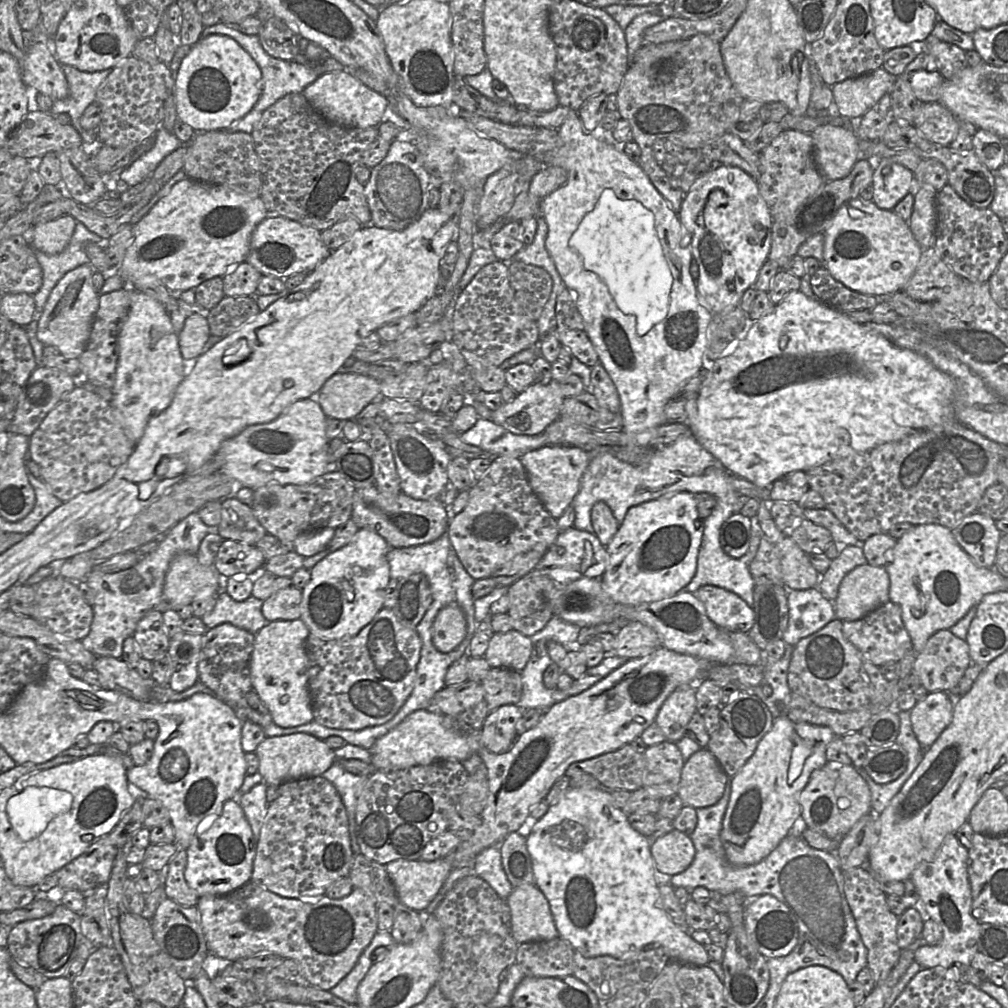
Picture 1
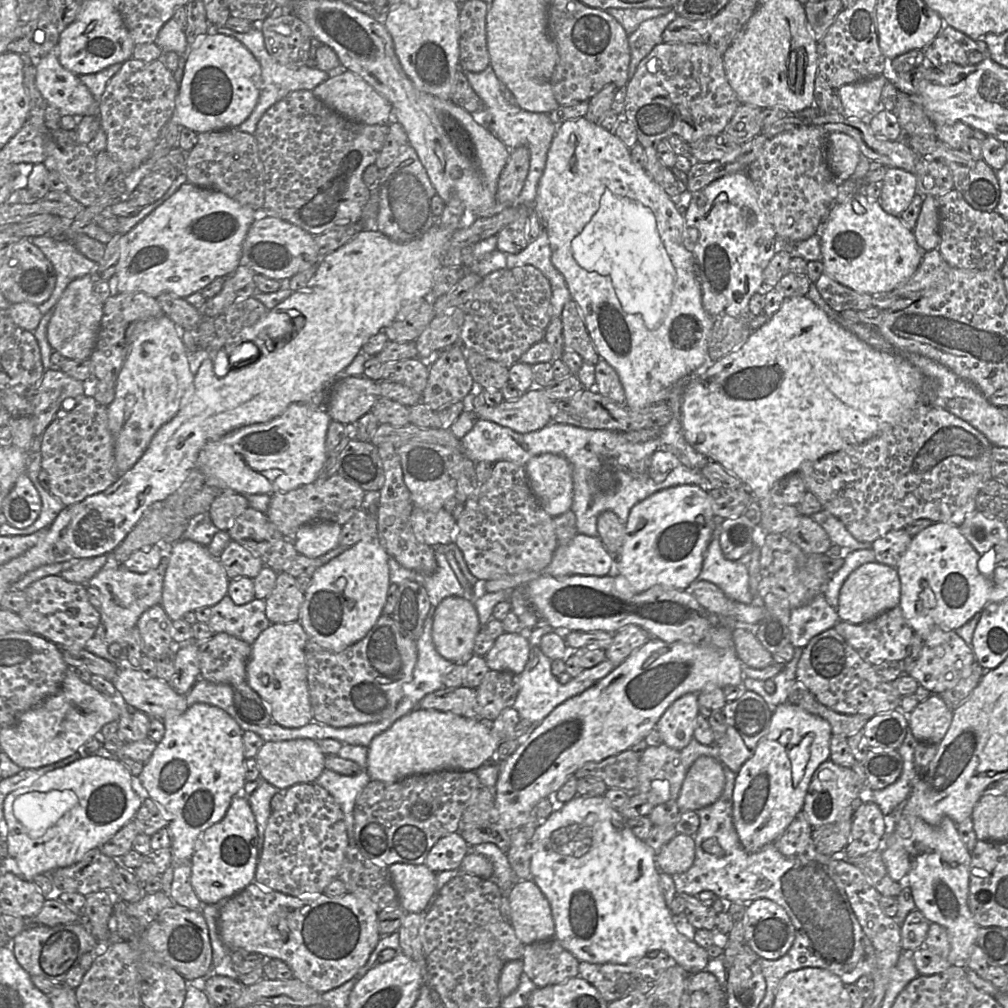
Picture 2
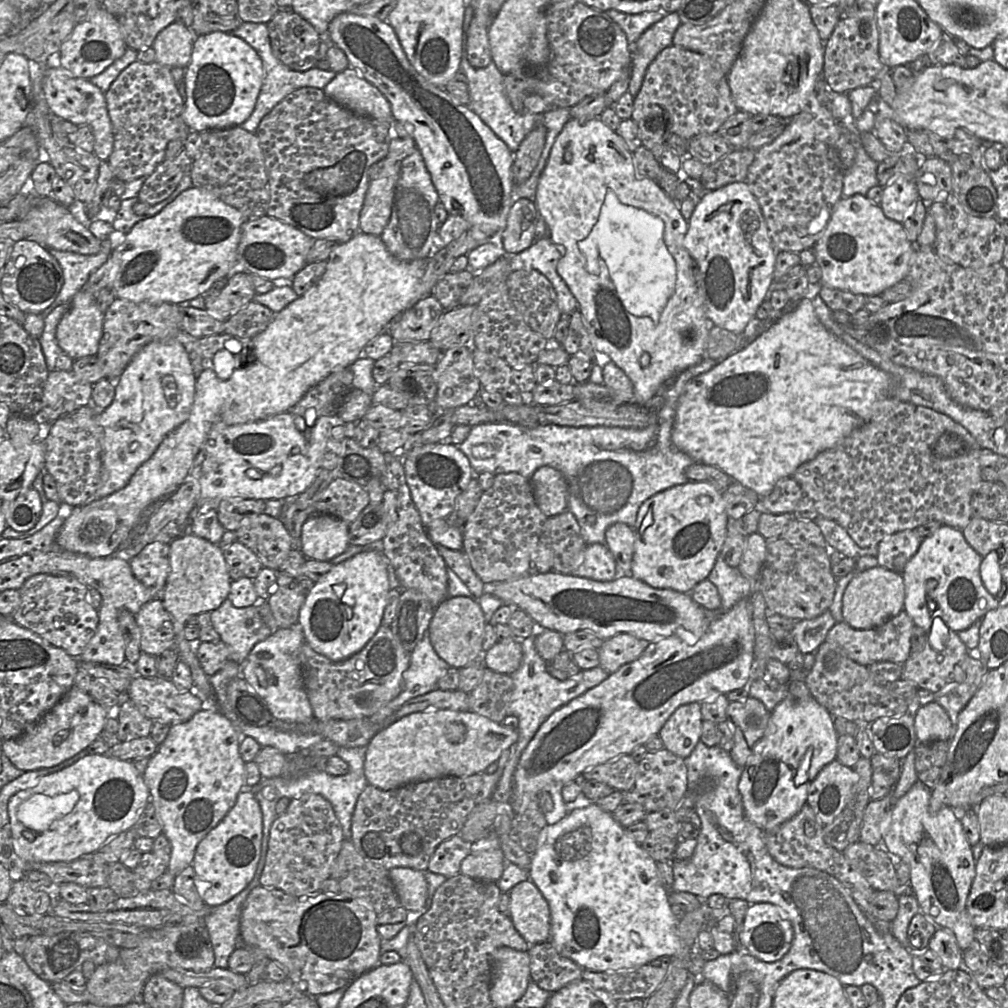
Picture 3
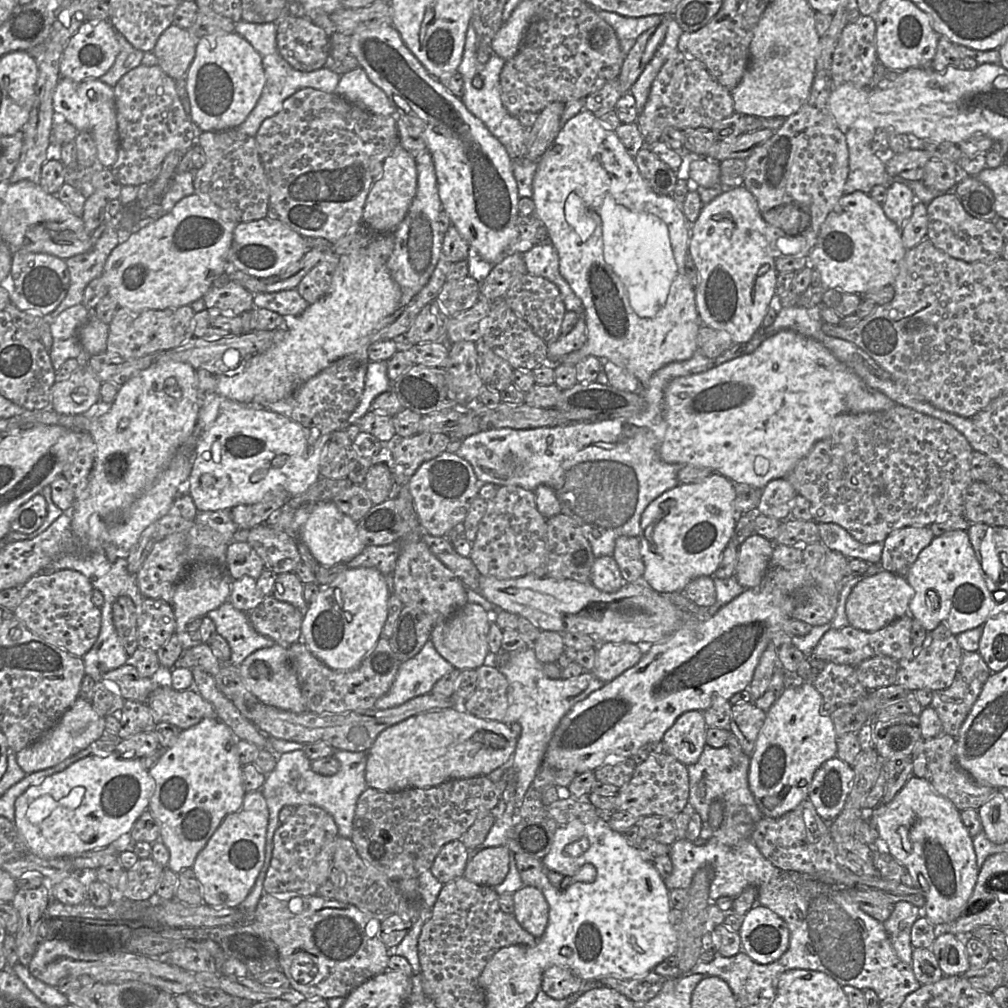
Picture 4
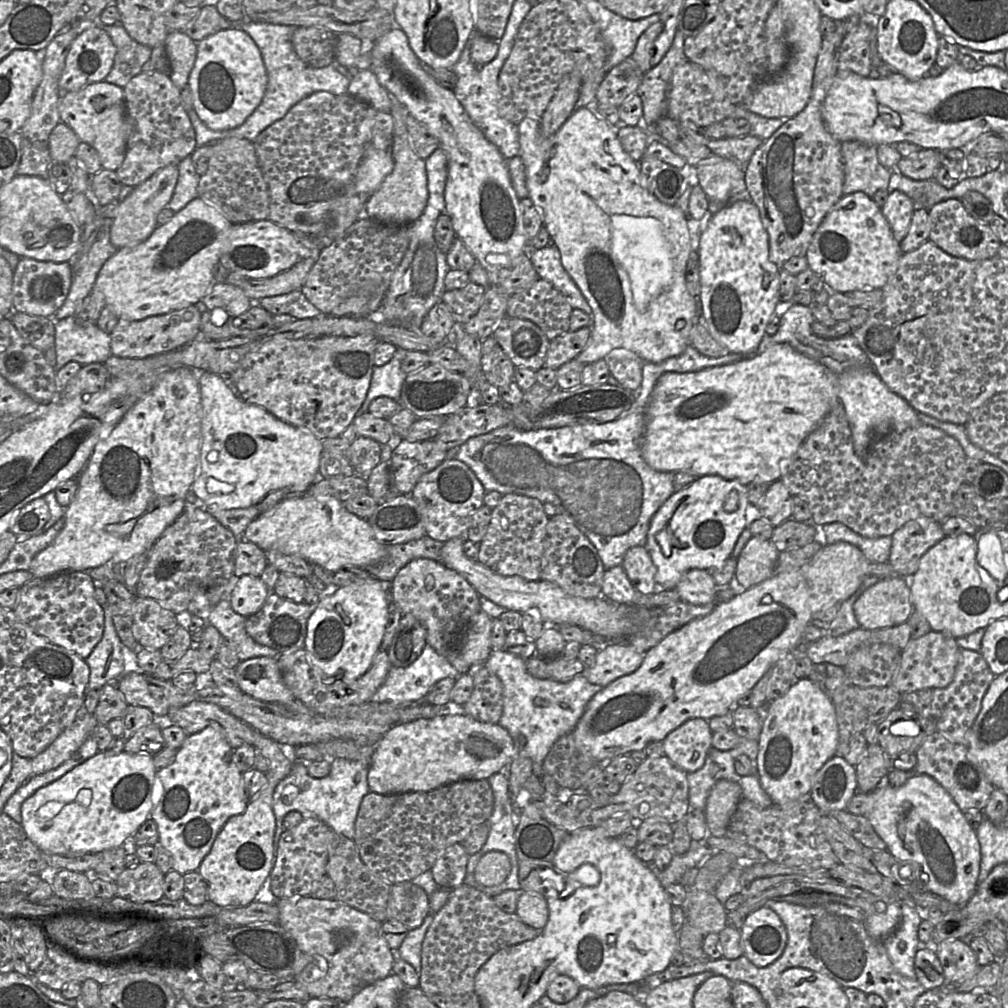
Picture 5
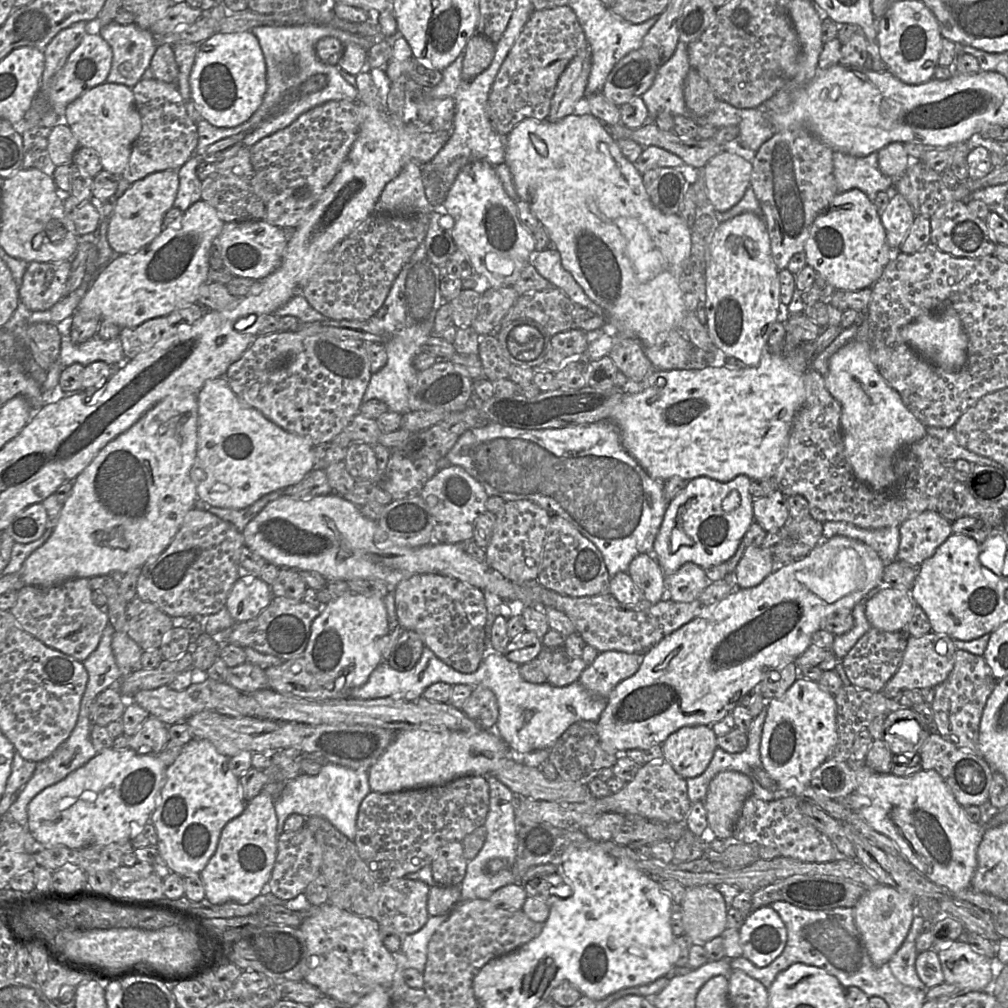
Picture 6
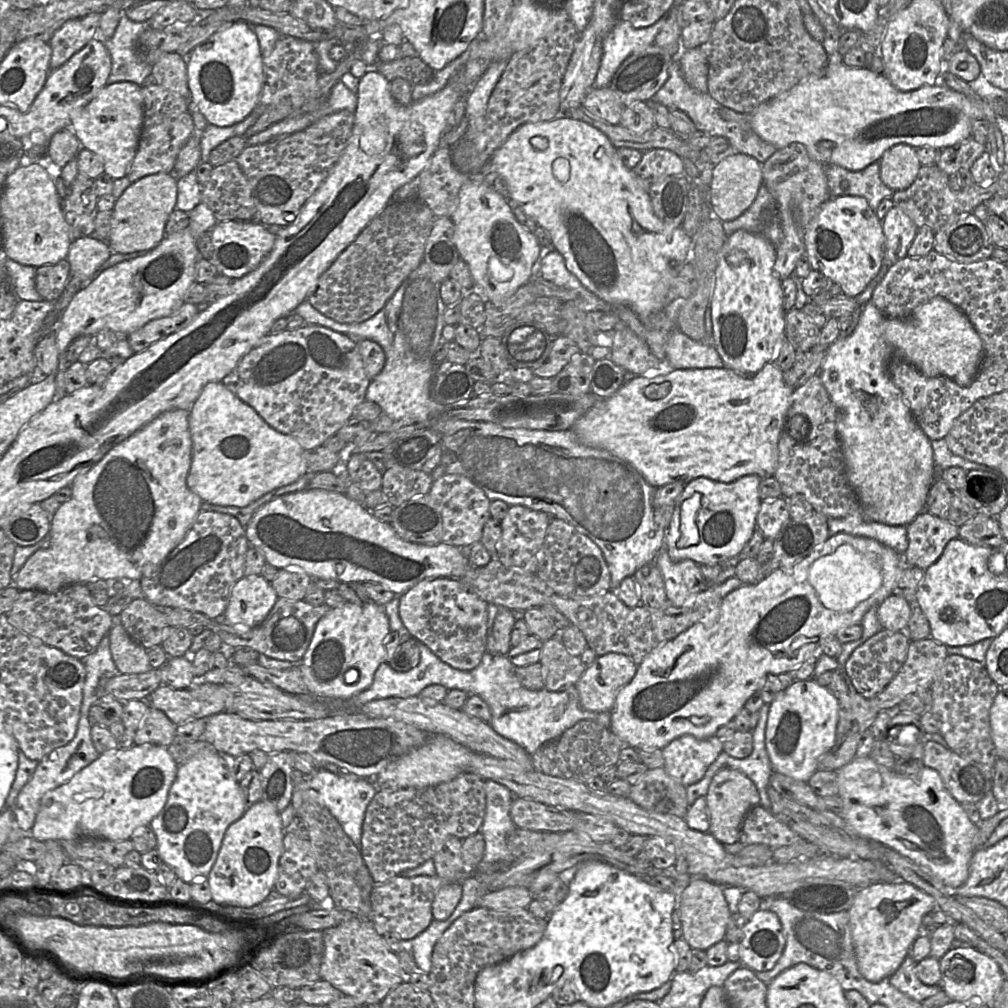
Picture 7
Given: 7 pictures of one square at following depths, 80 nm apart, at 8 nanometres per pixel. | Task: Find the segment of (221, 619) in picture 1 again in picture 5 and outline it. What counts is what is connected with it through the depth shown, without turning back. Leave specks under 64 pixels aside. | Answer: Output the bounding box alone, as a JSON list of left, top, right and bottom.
[205,599,278,662]

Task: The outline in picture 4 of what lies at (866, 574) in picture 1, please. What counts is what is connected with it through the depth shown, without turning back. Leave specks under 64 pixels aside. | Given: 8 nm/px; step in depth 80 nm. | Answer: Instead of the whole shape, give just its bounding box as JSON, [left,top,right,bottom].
[846,571,914,632]

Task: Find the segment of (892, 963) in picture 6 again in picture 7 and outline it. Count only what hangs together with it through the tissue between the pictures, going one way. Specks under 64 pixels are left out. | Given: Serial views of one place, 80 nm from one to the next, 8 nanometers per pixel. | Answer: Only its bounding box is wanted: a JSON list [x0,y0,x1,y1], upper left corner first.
[889,954,941,1003]

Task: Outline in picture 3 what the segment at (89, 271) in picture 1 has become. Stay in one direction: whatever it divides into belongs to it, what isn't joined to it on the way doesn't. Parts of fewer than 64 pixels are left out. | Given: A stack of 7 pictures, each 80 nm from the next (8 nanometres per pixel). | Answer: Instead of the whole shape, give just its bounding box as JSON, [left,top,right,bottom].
[56,289,104,360]

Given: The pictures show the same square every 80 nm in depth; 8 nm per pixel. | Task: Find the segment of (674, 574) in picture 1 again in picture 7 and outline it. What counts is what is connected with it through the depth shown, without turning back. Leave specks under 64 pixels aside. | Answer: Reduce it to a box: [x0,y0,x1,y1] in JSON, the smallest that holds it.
[665,474,761,565]

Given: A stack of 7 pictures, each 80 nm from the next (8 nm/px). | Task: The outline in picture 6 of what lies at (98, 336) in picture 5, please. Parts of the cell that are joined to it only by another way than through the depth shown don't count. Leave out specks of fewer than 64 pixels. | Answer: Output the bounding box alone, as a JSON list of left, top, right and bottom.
[56,319,127,369]

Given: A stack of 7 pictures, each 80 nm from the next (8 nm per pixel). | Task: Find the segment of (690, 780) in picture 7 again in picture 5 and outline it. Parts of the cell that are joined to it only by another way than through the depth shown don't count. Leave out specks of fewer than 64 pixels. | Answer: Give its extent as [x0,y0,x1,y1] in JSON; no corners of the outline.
[663,718,711,772]

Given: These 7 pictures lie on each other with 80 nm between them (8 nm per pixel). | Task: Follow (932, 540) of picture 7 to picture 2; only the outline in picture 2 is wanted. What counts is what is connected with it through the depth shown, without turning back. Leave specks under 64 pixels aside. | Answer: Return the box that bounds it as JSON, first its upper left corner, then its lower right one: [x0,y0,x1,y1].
[871,529,912,568]

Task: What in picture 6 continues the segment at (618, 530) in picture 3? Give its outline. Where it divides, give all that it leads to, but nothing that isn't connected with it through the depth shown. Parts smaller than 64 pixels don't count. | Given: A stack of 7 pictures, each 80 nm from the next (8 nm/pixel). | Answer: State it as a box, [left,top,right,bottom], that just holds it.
[627,554,666,604]

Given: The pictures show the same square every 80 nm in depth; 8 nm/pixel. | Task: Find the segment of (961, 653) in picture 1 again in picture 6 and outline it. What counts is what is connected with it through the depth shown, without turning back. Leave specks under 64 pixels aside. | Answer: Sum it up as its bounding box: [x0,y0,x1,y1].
[882,631,956,701]

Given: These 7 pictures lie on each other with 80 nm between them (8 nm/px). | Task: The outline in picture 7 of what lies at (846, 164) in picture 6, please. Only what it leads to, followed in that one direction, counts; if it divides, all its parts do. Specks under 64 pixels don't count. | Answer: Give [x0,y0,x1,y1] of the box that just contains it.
[824,161,894,210]

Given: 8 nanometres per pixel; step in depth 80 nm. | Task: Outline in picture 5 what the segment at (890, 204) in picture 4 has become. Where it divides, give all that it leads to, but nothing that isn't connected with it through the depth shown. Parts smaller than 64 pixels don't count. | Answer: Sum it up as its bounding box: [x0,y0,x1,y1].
[881,190,916,243]

